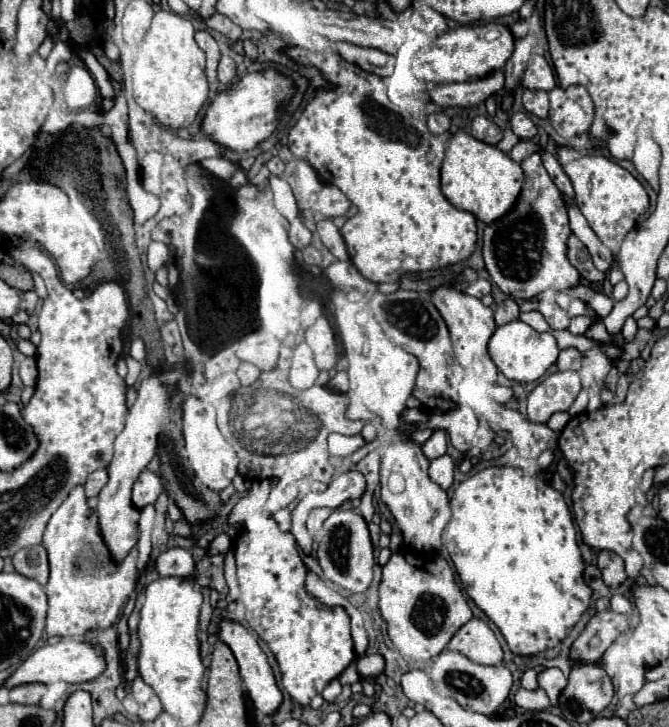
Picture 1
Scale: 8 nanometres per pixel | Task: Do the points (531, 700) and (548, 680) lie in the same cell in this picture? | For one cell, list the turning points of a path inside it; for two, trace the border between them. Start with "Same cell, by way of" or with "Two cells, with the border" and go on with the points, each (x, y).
Two cells, with the border (539, 688), (544, 689), (544, 691), (548, 694), (551, 703), (551, 709)

